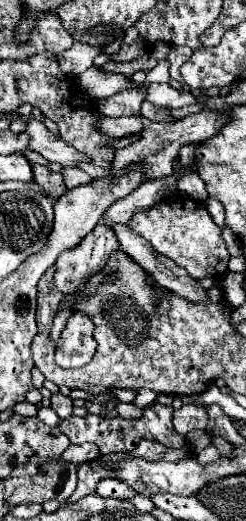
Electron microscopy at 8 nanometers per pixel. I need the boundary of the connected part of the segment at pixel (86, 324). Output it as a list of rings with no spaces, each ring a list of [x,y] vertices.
[[[75,312],[57,342],[55,362],[61,368],[81,368],[92,360],[97,348],[93,338],[93,322],[83,312]]]

